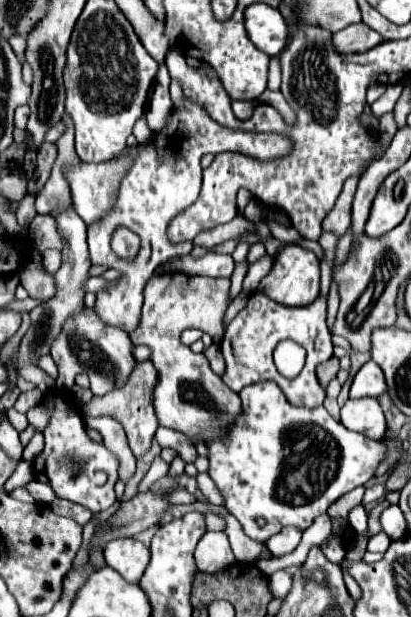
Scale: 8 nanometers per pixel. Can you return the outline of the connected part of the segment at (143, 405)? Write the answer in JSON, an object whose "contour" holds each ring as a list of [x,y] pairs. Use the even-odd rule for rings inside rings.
{"contour":[[[139,362],[135,366],[129,382],[121,390],[115,390],[111,394],[99,396],[99,398],[95,396],[91,402],[81,406],[81,412],[85,416],[113,416],[117,422],[121,422],[121,426],[125,428],[127,440],[129,440],[129,448],[135,454],[135,458],[139,458],[149,452],[153,434],[159,426],[155,408],[153,408],[153,390],[155,390],[157,380],[159,380],[159,374],[155,372],[155,366],[151,366],[151,362]]]}

